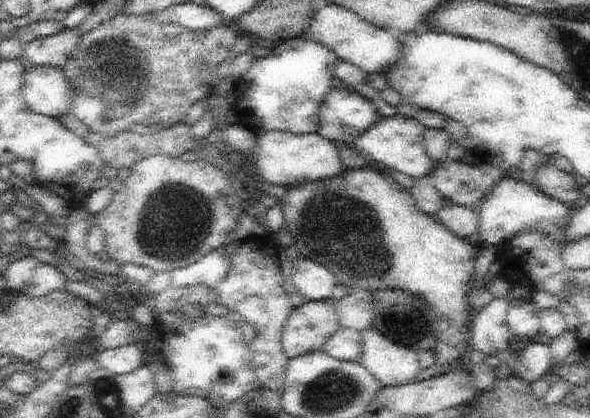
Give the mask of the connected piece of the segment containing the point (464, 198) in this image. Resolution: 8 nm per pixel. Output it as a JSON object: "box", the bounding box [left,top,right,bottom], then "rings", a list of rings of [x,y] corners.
{"box":[427,159,505,207],"rings":[[[445,159],[437,163],[427,177],[434,187],[455,205],[477,207],[483,197],[504,177],[505,171],[494,162],[471,162]]]}

